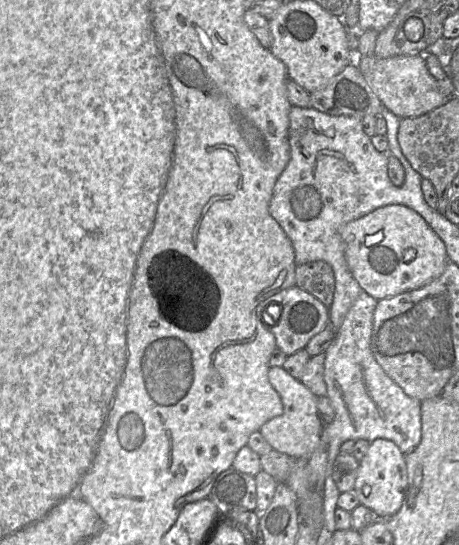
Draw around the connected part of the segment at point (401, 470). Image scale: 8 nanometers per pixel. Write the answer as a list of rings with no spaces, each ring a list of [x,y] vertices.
[[[377,438],[372,441],[364,457],[359,461],[355,491],[360,504],[373,510],[380,519],[388,519],[402,506],[408,485],[405,454],[391,440]]]

